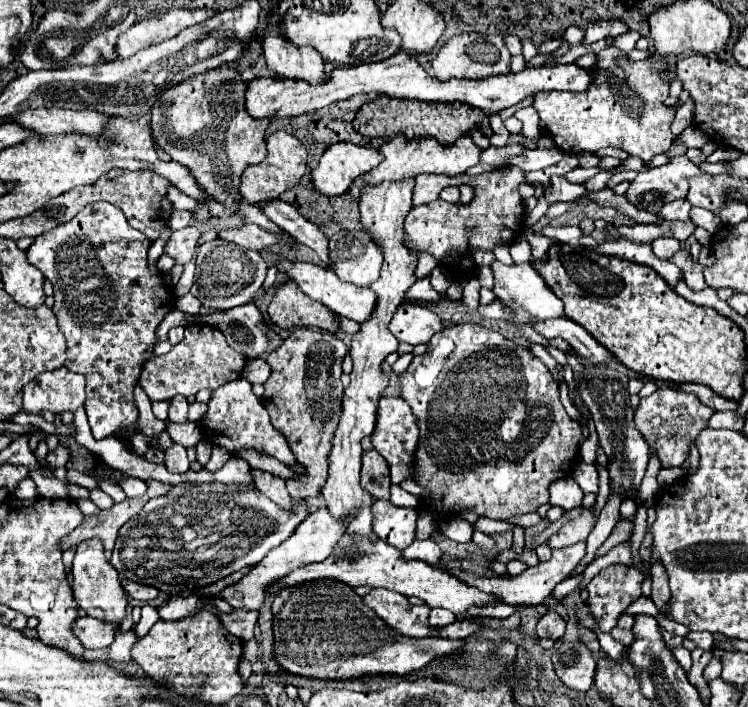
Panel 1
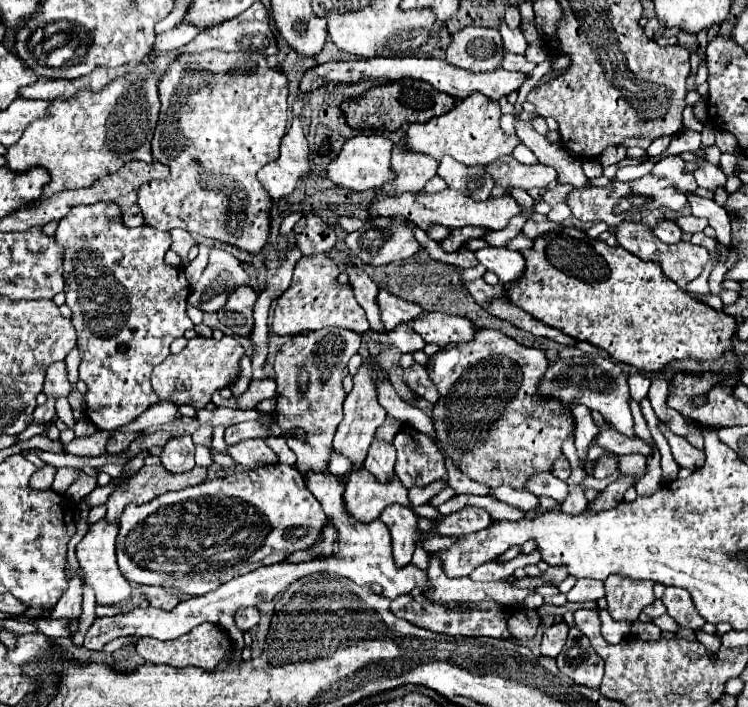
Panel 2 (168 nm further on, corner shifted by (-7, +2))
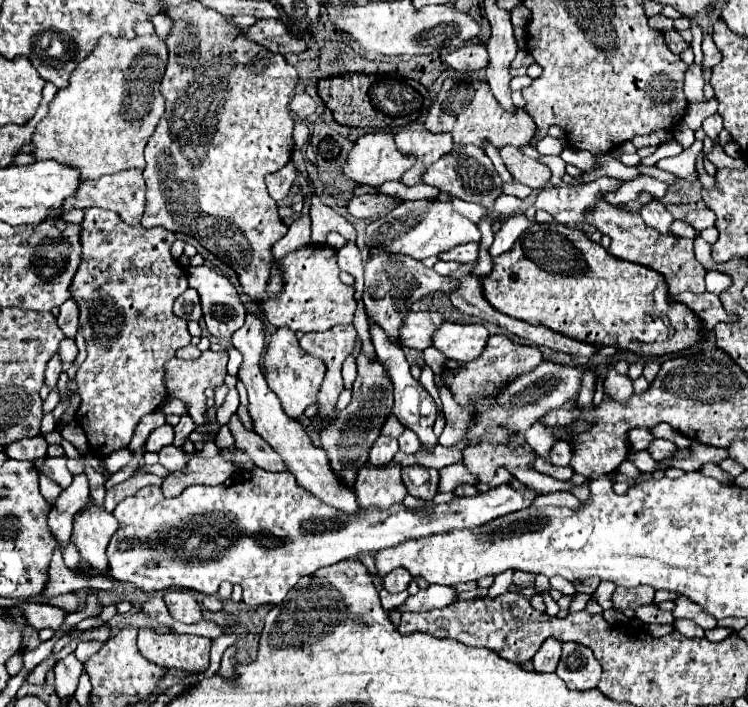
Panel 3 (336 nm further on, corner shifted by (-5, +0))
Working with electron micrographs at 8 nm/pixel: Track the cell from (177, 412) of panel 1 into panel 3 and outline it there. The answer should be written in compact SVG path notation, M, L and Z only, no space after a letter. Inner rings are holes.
M183 415L181 421L179 421L179 425L175 425L175 441L173 441L173 445L175 445L175 447L183 447L185 439L187 439L193 431L195 431L193 419L191 419L189 415Z

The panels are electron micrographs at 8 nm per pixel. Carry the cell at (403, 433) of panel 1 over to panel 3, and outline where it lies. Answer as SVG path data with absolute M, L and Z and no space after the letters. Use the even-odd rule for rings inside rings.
M423 465L403 467L403 483L405 483L409 495L429 501L437 495L439 471L431 469L431 467L423 467Z

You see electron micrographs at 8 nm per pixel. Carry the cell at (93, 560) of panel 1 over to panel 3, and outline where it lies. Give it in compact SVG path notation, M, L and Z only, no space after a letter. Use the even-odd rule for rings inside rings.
M89 501L73 521L73 533L71 541L77 545L81 557L89 561L91 569L99 575L105 575L107 569L107 557L105 549L109 545L109 539L117 531L119 523L113 517L113 513L107 513L103 505L97 505L95 501Z

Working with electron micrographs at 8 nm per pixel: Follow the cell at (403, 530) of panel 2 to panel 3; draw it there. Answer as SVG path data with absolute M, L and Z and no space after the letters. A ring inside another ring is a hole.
M395 569L395 571L391 571L389 575L385 575L383 587L385 587L389 593L401 593L401 591L405 591L405 589L409 587L411 579L413 579L413 577L409 575L409 571L405 571L405 569Z

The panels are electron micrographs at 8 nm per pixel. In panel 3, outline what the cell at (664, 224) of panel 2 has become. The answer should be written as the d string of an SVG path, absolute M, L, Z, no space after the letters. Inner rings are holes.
M653 199L653 203L647 203L645 207L641 207L639 215L643 217L643 221L645 221L649 227L657 229L659 233L667 233L669 227L671 227L671 221L673 221L673 215L671 215L671 213L665 209L665 205L663 205L661 201L657 201L657 199Z

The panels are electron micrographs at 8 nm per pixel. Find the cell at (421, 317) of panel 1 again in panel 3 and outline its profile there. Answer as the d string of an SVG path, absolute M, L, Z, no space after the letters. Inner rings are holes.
M443 323L443 327L433 337L433 343L447 359L469 363L481 355L487 339L489 331L483 325Z

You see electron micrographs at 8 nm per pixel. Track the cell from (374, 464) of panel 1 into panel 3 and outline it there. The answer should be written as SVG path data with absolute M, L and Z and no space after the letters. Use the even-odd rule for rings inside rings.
M379 437L375 441L375 445L371 447L371 453L369 453L369 463L375 465L375 467L381 467L381 465L387 465L395 453L399 451L399 445L397 445L397 439L393 437Z

